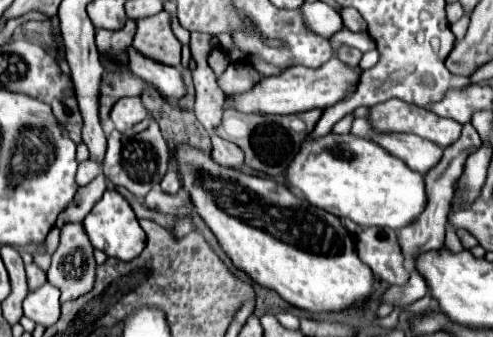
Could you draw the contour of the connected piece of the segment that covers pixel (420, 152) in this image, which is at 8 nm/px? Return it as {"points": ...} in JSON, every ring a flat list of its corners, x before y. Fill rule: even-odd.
{"points":[[373,133,371,141,383,145,387,153,401,157,405,165,419,173,427,173,433,165,439,163,443,155,443,149,439,145,407,133]]}

